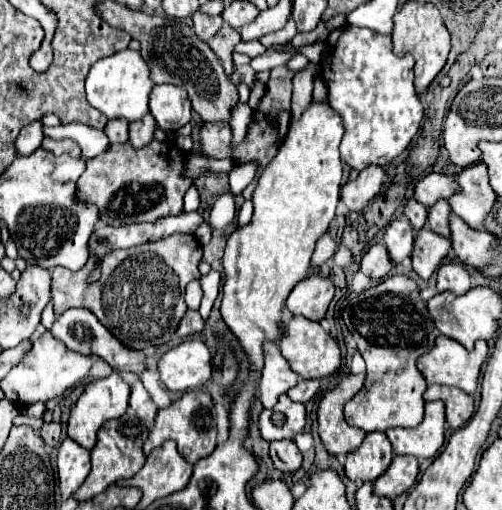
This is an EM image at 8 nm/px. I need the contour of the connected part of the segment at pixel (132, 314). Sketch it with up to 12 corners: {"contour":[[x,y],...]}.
{"contour":[[193,234],[55,268],[55,314],[87,308],[133,350],[171,340],[201,278]]}

